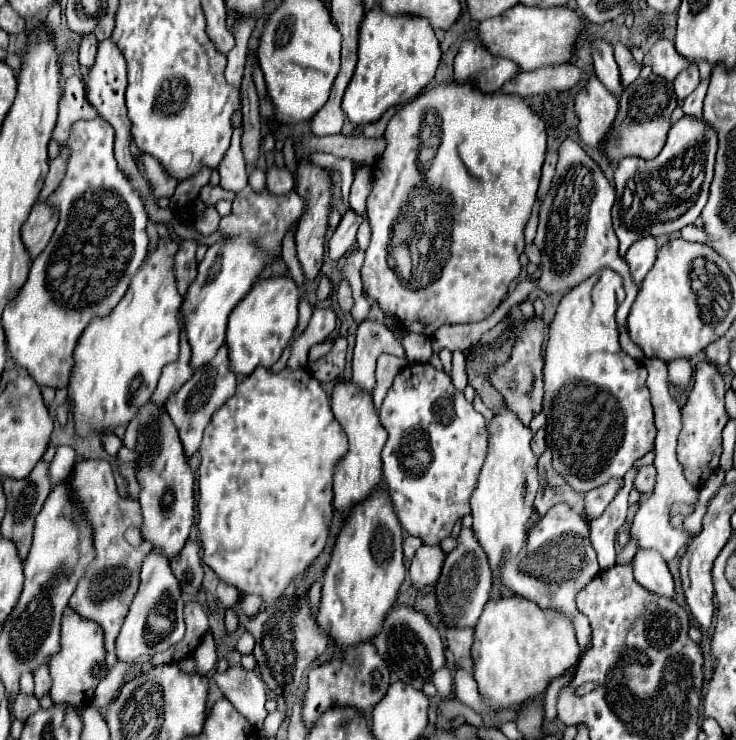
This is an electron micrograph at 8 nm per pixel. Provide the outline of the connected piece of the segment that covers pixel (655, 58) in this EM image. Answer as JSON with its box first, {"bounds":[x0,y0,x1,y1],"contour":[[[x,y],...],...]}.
{"bounds":[645,39,689,81],"contour":[[[659,39],[651,51],[645,55],[645,63],[653,69],[655,75],[673,81],[683,69],[689,67],[689,59],[681,57],[671,39]]]}

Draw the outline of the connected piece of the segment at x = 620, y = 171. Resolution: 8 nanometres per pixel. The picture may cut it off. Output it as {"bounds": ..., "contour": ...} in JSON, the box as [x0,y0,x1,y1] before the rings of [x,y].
{"bounds":[613,117,717,255],"contour":[[[681,117],[675,125],[671,125],[667,143],[659,157],[651,161],[639,157],[627,157],[619,161],[615,171],[617,201],[613,205],[613,227],[619,239],[621,255],[625,255],[627,249],[641,237],[657,237],[681,231],[699,217],[707,203],[715,153],[717,133],[701,119],[697,121],[691,117]]]}

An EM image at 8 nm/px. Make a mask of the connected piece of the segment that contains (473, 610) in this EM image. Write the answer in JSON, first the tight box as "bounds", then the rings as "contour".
{"bounds":[435,527,493,627],"contour":[[[463,527],[459,537],[459,547],[455,547],[451,553],[447,553],[441,577],[435,585],[437,589],[437,605],[441,611],[441,621],[451,627],[475,627],[485,603],[489,601],[491,585],[493,585],[493,573],[487,565],[487,555],[483,555],[483,547],[479,547],[475,533],[469,527]]]}

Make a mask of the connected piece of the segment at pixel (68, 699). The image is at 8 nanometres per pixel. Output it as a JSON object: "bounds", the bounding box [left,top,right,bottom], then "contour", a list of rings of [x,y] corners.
{"bounds":[49,609,107,705],"contour":[[[65,609],[61,625],[61,651],[49,661],[49,671],[53,677],[53,687],[49,691],[55,703],[63,705],[85,705],[91,701],[95,687],[107,675],[105,649],[103,649],[103,629],[89,619],[83,619],[73,609]]]}

